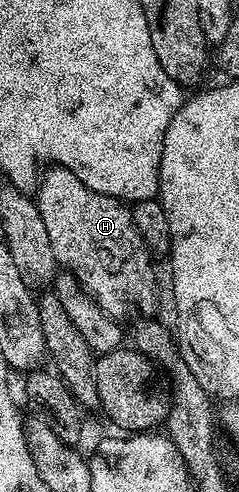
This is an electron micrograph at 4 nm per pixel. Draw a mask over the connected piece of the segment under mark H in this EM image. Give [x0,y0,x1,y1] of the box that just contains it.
[35,166,157,322]

